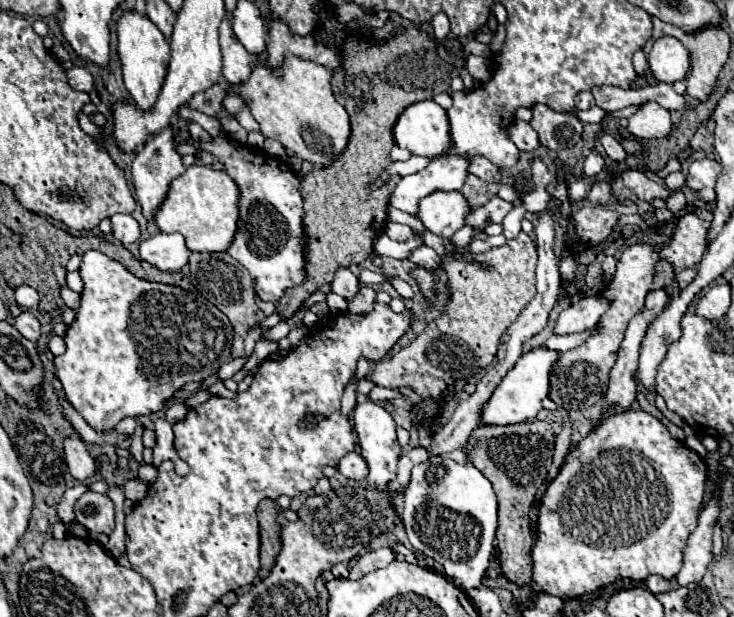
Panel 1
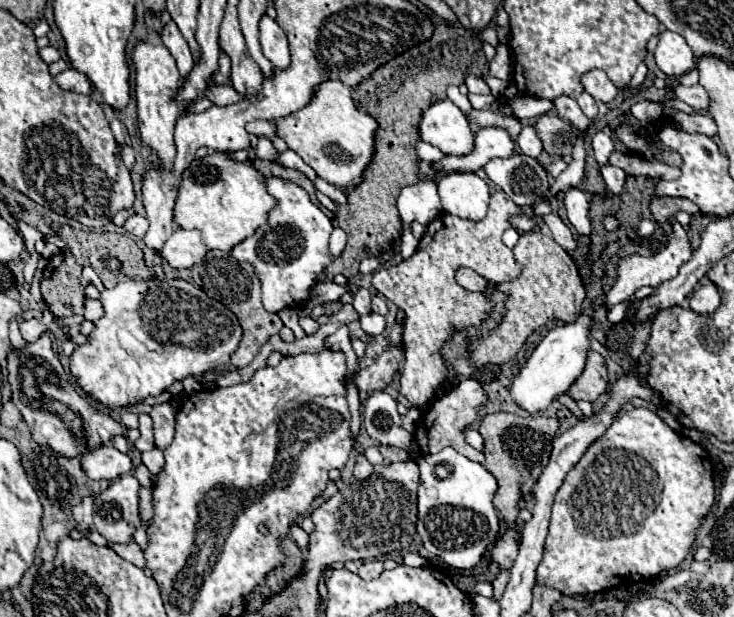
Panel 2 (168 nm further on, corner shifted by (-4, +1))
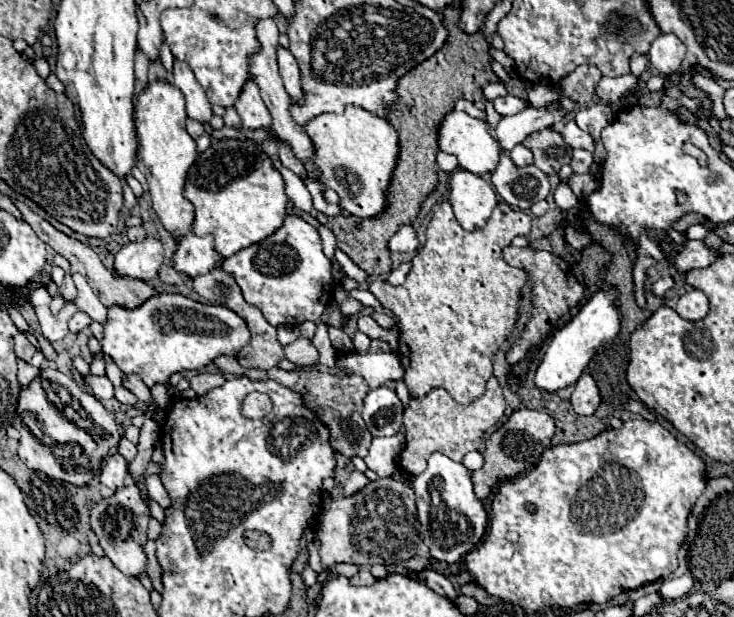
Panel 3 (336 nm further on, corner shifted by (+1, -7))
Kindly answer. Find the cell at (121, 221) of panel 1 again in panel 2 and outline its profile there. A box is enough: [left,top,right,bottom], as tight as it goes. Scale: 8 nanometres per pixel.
[124,214,148,238]

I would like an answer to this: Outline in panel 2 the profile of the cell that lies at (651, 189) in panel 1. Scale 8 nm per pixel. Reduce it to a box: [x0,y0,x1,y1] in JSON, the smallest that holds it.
[650,196,700,224]

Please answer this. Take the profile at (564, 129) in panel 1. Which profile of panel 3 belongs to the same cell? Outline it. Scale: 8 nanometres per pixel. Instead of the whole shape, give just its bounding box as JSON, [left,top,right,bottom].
[523,128,571,174]

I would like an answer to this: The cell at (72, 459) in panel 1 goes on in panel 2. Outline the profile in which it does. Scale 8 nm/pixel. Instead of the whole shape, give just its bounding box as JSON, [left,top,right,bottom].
[82,446,132,480]

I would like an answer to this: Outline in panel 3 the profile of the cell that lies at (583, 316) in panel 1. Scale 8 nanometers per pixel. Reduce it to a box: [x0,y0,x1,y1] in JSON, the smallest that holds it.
[673,240,717,274]

